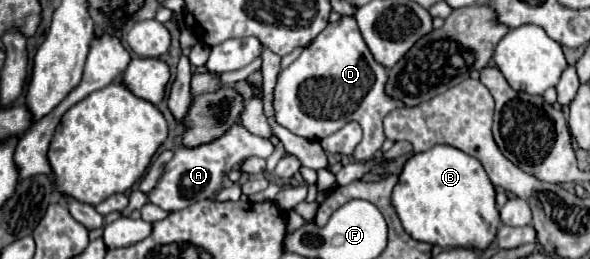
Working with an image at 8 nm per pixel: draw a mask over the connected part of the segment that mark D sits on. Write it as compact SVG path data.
M343 16L331 22L309 46L303 48L301 56L285 68L275 86L275 118L281 126L297 136L309 140L321 140L349 120L357 120L363 128L363 140L359 142L359 162L371 160L383 146L383 118L399 108L391 106L385 96L387 70L377 64L363 42L359 26L353 16Z

